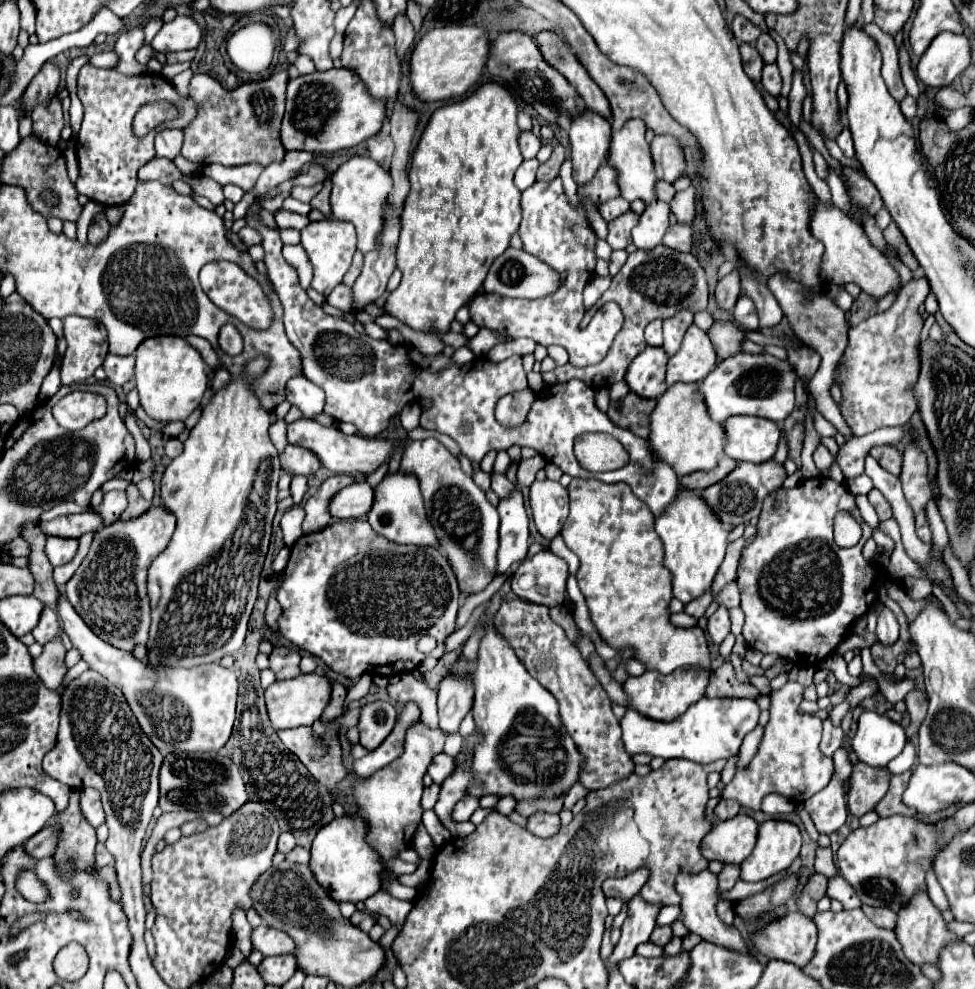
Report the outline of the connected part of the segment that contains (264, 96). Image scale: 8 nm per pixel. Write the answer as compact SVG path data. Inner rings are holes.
M276 72L266 80L248 82L236 90L226 90L218 80L196 74L190 82L190 96L196 102L196 118L184 128L182 156L196 164L218 162L222 166L244 166L282 162L286 150L280 140L280 126L286 98L286 72Z

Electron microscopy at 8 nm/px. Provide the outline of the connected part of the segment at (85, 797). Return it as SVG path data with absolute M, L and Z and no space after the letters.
M88 788L82 790L82 796L80 796L80 812L90 822L92 828L98 828L100 824L104 824L104 810L102 810L98 792L88 790Z

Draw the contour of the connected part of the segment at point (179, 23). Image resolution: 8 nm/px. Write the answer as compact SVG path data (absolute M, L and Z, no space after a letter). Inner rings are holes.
M176 16L172 22L162 24L160 32L152 40L152 48L156 52L168 54L168 52L182 52L182 50L194 50L198 42L202 40L202 30L196 24L192 16Z

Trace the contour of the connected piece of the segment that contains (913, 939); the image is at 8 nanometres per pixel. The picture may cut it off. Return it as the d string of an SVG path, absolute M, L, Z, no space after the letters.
M918 890L900 910L898 910L898 922L896 922L896 938L898 942L902 944L906 956L910 956L910 960L914 960L914 964L922 964L922 962L930 962L930 964L936 964L936 958L938 958L938 952L942 950L944 944L948 944L950 940L954 940L956 936L950 934L946 930L946 922L940 914L940 910L932 904L928 892L924 890Z

